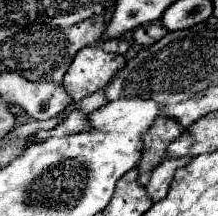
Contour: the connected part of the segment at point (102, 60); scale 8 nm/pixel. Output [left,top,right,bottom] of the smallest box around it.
[64,47,126,103]

